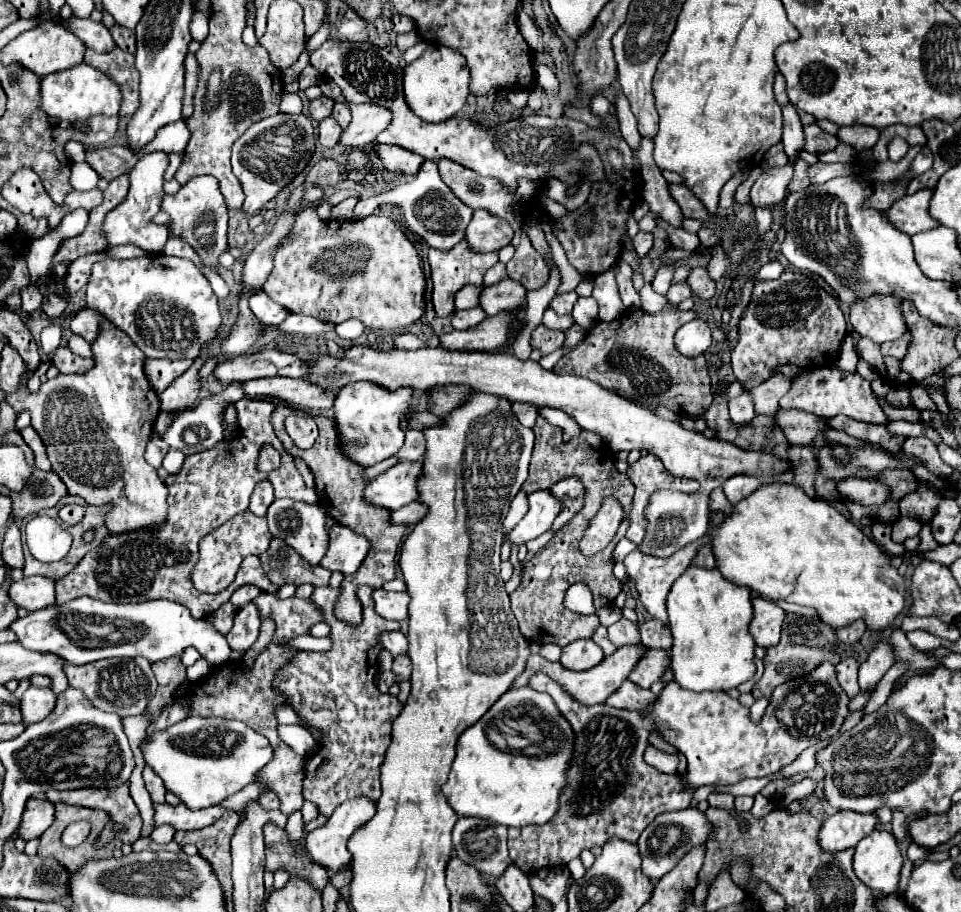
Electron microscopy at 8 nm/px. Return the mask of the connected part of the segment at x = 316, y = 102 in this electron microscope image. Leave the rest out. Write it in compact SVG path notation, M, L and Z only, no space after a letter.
M329 97L313 99L313 101L309 103L309 115L311 115L311 119L315 119L315 121L323 121L325 117L331 117L333 105L335 105L335 101L329 99Z

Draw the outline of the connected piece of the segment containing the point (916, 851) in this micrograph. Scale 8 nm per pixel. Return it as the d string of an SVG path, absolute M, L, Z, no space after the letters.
M911 843L907 850L907 857L912 862L919 859L926 859L930 854L931 854L930 849L918 846L914 843Z

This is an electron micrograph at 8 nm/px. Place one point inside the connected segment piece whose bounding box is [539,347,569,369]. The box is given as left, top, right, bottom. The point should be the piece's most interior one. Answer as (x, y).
(548, 361)

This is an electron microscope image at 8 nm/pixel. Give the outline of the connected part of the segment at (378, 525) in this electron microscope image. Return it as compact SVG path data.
M275 405L271 423L273 423L275 435L283 441L287 451L291 455L299 455L309 465L311 473L315 475L315 489L317 489L317 495L319 495L319 505L337 523L347 525L347 527L355 529L357 533L363 533L373 543L373 549L369 551L369 555L361 563L361 569L357 569L357 573L343 579L343 583L341 583L343 593L341 593L339 603L335 607L335 615L339 619L343 619L351 625L359 625L361 623L361 601L357 597L357 587L359 585L371 585L371 587L379 589L379 587L383 587L383 583L395 579L395 567L397 567L395 557L397 557L397 551L399 551L399 545L401 545L403 537L407 535L409 525L393 525L393 521L389 521L389 511L377 509L377 505L369 505L365 501L365 497L363 497L363 491L365 491L365 485L367 485L367 479L363 477L365 467L349 461L349 457L345 457L345 453L341 453L341 443L339 443L339 433L337 433L335 419L315 417L315 423L319 427L319 437L317 437L317 441L311 449L301 451L301 449L295 447L295 443L289 439L287 431L283 427L283 421L290 413L291 408L287 405Z

